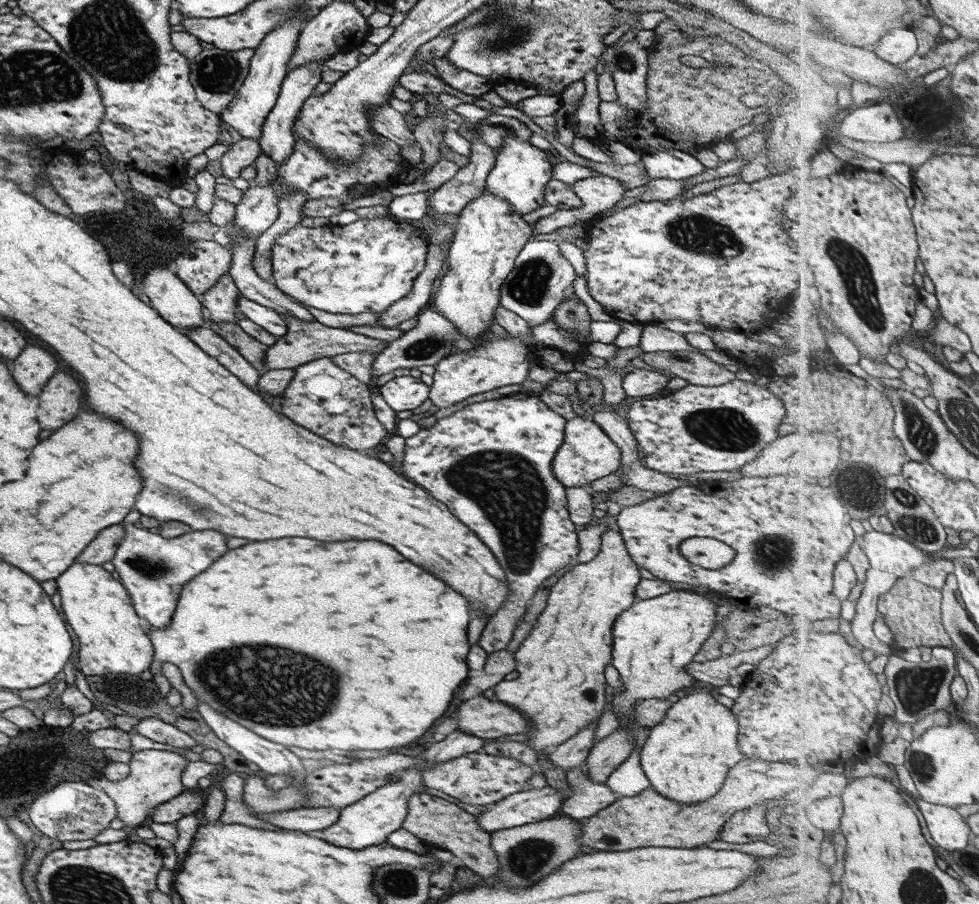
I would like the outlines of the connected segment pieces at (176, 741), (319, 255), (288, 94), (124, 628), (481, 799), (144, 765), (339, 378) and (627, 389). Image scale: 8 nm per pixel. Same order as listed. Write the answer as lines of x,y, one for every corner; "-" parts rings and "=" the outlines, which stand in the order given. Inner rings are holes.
152,717
139,719
130,733
137,733
153,742
173,748
190,750
197,745
195,740
191,739
185,732
=
389,216
358,218
347,226
328,224
320,228
303,228
298,223
273,240
271,270
274,284
281,293
301,306
311,306
333,314
377,314
410,293
413,280
425,266
427,239
426,231
415,228
411,222
=
313,61
312,63
305,63
286,71
275,104
267,113
266,120
263,121
260,137
258,138
261,153
266,154
266,157
269,157
276,166
281,164
285,159
288,159
288,156
291,154
294,143
292,134
294,119
303,101
314,92
315,85
319,84
319,76
323,69
324,64
321,61
=
75,560
54,581
56,590
60,594
60,607
65,615
65,620
79,642
78,670
87,676
113,673
142,676
143,671
149,670
153,656
152,644
147,638
141,619
133,610
127,591
118,580
113,579
101,565
=
473,752
425,767
421,779
425,787
441,790
465,804
485,807
510,794
523,791
527,787
525,783
533,777
534,767
512,758
=
139,750
131,755
127,762
129,774
123,780
110,782
100,777
93,782
94,785
103,789
103,792
111,798
116,806
116,817
124,825
130,827
140,826
149,817
149,808
152,810
171,800
174,796
183,792
180,775
187,766
187,759
171,750
=
332,357
318,358
294,369
295,375
281,393
282,403
279,412
299,426
304,426
313,434
323,437
335,445
351,450
370,453
373,447
387,437
385,429
373,413
369,386
356,380
351,374
333,364
=
631,368
629,372
625,371
622,374
621,386
627,397
640,398
664,388
668,384
669,378
670,376
664,376
653,370

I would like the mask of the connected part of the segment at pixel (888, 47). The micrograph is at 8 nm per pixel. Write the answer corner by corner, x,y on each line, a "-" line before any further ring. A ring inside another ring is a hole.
897,28
891,30
879,42
871,47
879,58
897,66
901,65
917,54
919,40
913,29

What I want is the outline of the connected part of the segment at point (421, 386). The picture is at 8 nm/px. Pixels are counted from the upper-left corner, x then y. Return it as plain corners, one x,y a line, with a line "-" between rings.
411,376
395,377
378,387
378,392
395,413
413,410
428,398
428,386

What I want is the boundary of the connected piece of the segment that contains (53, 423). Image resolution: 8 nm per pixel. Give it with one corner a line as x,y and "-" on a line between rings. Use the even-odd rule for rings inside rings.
55,372
39,394
37,422
43,430
55,430
69,422
81,406
81,386
69,372

